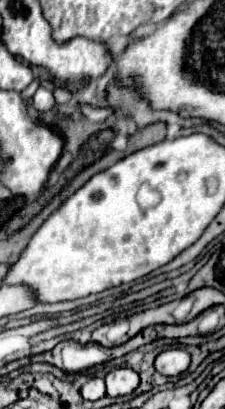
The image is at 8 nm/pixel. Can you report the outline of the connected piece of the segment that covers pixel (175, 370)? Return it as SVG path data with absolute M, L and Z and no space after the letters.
M166 349L162 353L158 353L158 357L154 359L154 367L160 375L168 375L168 377L176 377L180 373L184 373L190 365L190 355L186 349Z

